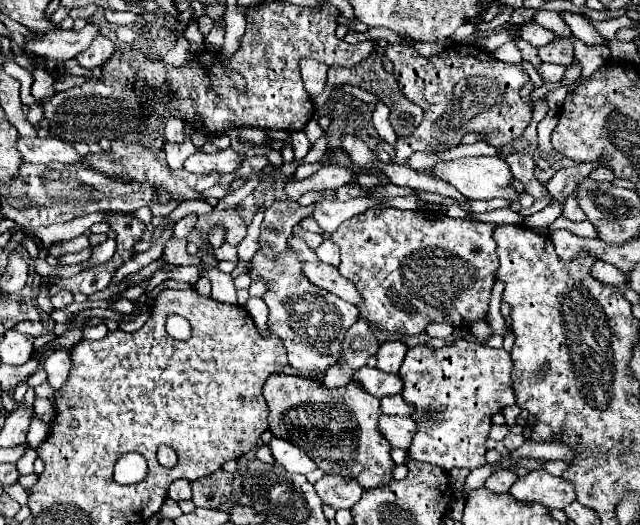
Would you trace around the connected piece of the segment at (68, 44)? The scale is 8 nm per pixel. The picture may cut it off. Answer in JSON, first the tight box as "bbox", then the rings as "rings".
{"bbox":[24,22,100,60],"rings":[[[88,22],[82,30],[54,30],[40,34],[36,40],[26,40],[24,50],[52,60],[70,60],[86,50],[100,34],[100,26]]]}

